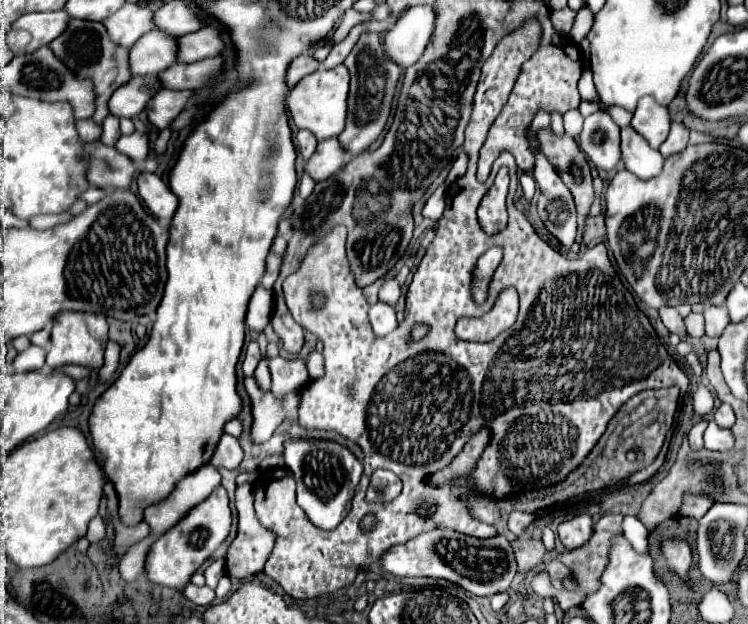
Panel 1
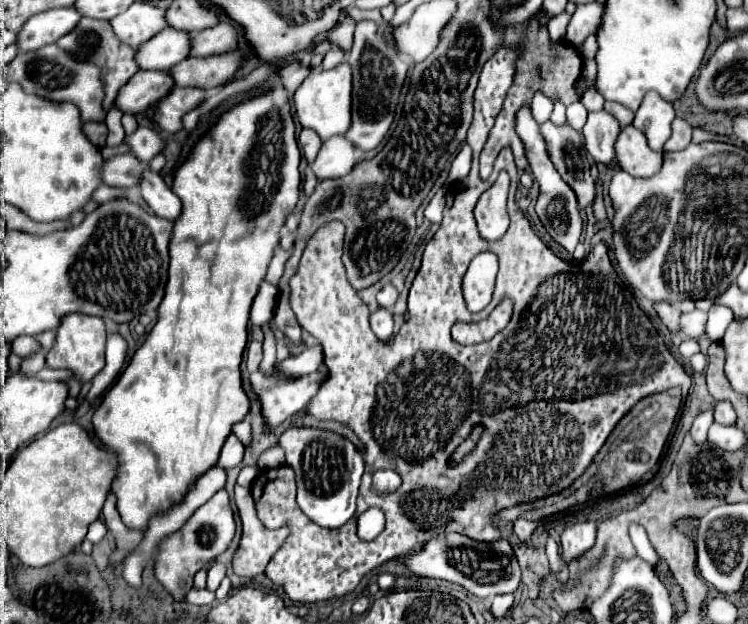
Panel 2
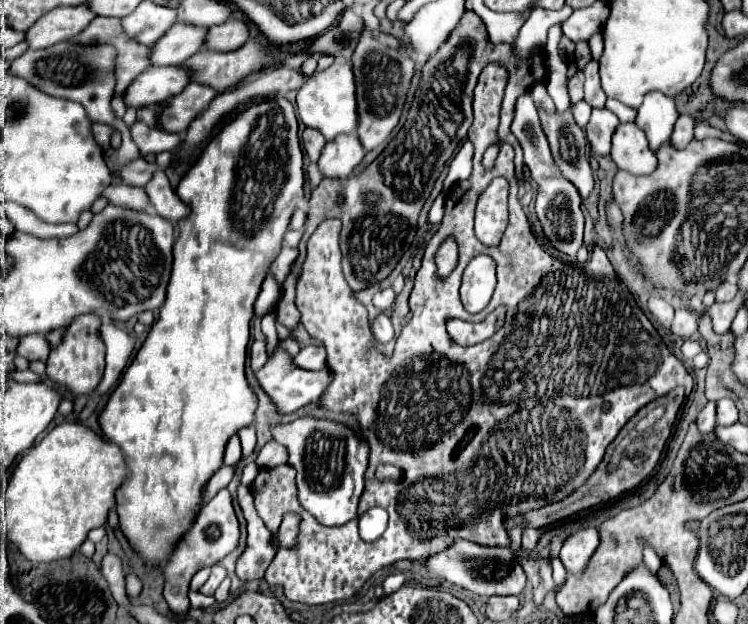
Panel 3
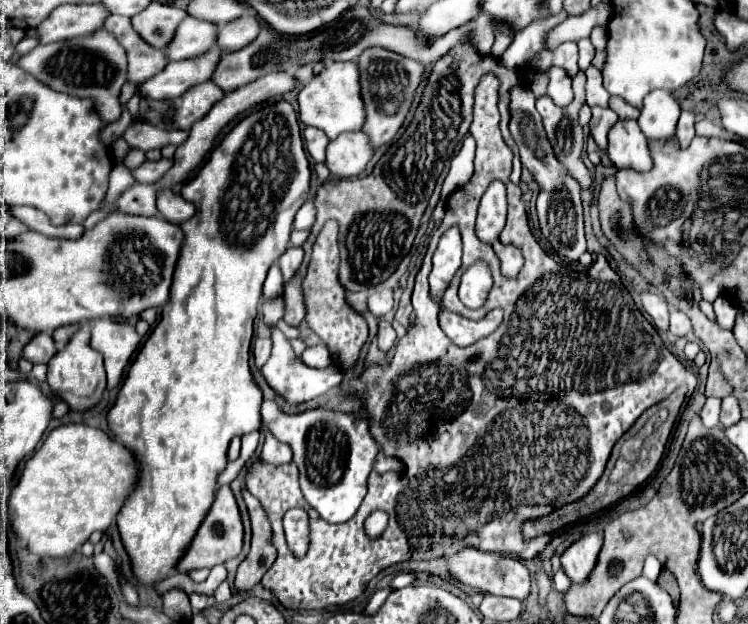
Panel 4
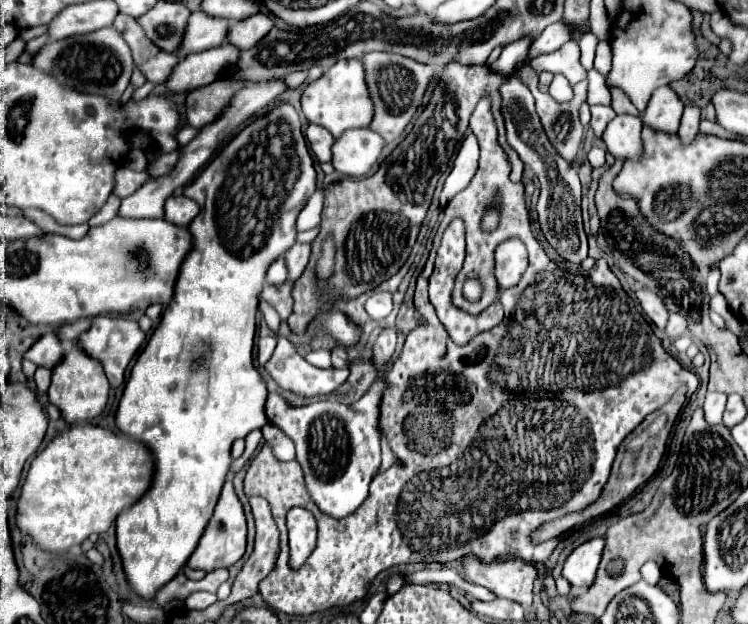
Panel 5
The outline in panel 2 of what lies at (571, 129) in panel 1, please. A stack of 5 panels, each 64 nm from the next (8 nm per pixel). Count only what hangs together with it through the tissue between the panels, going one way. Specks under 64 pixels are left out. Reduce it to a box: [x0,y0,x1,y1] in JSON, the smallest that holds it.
[566,102,588,130]

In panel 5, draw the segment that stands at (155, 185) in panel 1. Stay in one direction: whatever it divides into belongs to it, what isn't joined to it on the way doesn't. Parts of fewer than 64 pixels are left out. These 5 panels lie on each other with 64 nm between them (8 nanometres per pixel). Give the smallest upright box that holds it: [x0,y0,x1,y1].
[164,194,200,226]

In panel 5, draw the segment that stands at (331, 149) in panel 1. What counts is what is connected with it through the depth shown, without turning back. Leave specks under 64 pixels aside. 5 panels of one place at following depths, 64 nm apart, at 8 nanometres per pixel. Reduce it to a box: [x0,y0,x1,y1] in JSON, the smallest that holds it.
[332,128,384,176]

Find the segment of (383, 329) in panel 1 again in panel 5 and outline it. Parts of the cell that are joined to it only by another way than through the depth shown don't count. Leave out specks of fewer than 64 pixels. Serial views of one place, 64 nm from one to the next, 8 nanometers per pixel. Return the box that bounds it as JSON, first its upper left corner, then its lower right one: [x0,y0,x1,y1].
[266,328,397,518]

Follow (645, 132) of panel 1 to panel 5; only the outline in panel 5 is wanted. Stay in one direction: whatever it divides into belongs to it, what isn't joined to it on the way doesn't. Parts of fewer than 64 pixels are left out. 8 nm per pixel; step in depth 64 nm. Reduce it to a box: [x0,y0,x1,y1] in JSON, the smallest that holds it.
[642,86,682,132]

